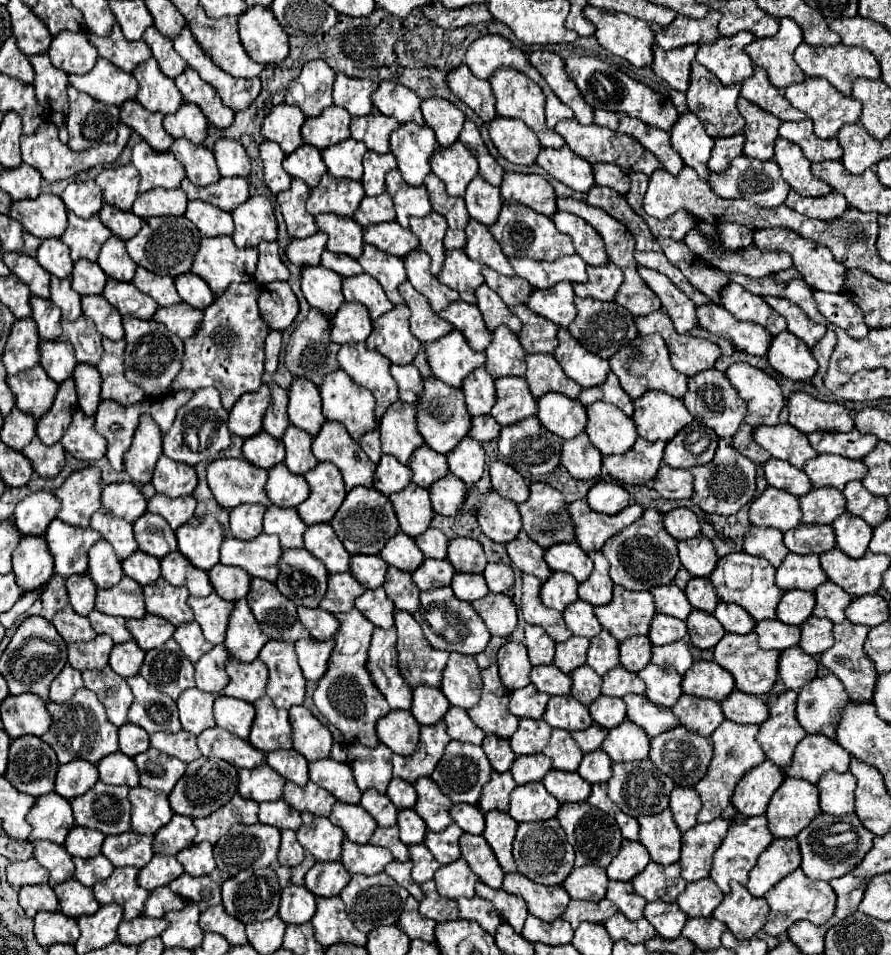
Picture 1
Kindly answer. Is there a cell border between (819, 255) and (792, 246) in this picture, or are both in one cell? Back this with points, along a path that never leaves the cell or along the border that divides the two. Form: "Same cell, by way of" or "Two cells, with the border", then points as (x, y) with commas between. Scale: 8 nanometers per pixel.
Same cell, by way of (805, 252)

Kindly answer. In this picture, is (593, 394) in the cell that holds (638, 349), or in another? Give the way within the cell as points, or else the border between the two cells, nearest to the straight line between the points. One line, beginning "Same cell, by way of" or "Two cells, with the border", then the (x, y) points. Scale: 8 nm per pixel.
Two cells, with the border (610, 371), (615, 373), (615, 376), (617, 376), (621, 383), (621, 388), (633, 400)

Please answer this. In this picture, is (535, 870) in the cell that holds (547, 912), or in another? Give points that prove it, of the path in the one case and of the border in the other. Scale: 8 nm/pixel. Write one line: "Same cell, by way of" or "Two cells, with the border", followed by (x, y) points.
Two cells, with the border (516, 871), (537, 884), (547, 886), (562, 885)

